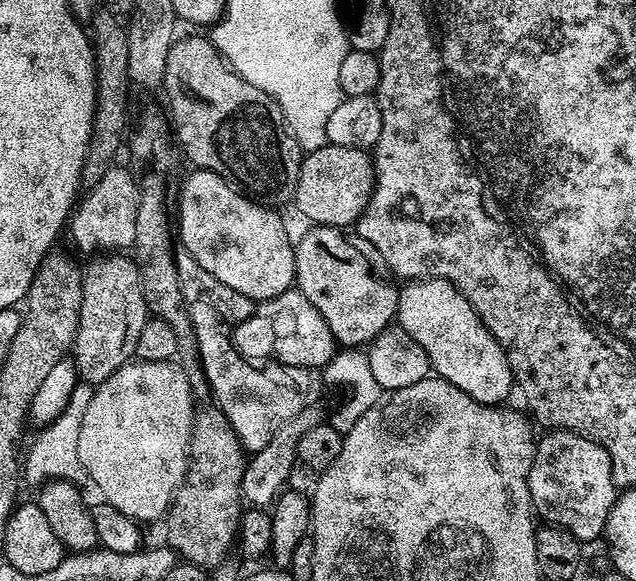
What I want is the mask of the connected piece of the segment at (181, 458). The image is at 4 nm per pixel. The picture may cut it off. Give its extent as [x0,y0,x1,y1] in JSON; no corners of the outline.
[79,361,196,525]

